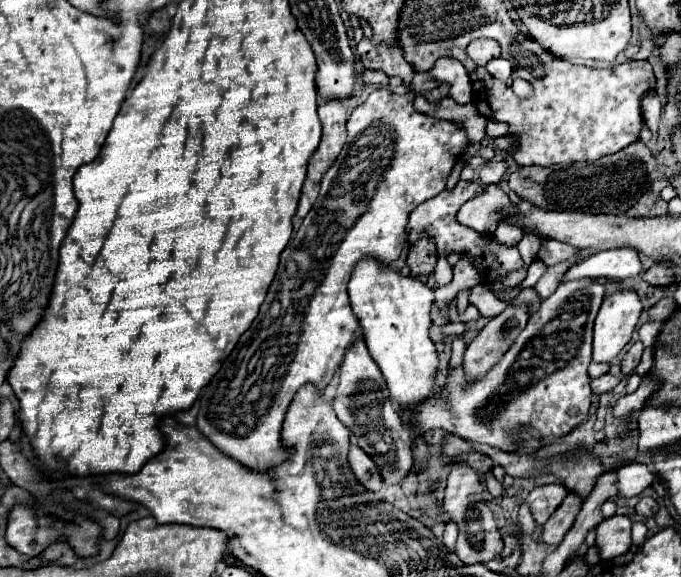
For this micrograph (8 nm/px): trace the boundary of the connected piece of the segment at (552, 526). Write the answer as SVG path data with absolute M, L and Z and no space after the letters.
M569 493L565 501L557 507L557 511L549 517L549 521L543 525L543 541L547 545L559 545L565 533L571 529L579 509L581 509L581 497Z

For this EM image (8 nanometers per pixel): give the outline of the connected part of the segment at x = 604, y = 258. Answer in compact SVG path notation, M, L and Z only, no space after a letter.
M615 247L609 251L599 251L593 257L589 257L585 263L575 265L573 269L569 269L565 277L577 279L585 275L595 275L595 277L625 281L637 277L639 271L641 271L641 261L637 251L633 247Z

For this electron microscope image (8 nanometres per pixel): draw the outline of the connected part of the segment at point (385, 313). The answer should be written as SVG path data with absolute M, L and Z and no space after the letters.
M363 257L353 269L347 291L369 355L379 365L397 411L425 401L437 373L437 351L429 339L433 289L419 277L405 277L373 257Z

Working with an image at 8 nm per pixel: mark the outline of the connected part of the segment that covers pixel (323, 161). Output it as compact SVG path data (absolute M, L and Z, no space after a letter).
M337 99L321 101L319 119L323 123L323 137L321 137L321 143L319 143L317 151L309 159L307 177L311 181L321 181L321 177L325 175L329 165L335 161L341 147L345 145L347 111L345 111L343 103L337 101Z

